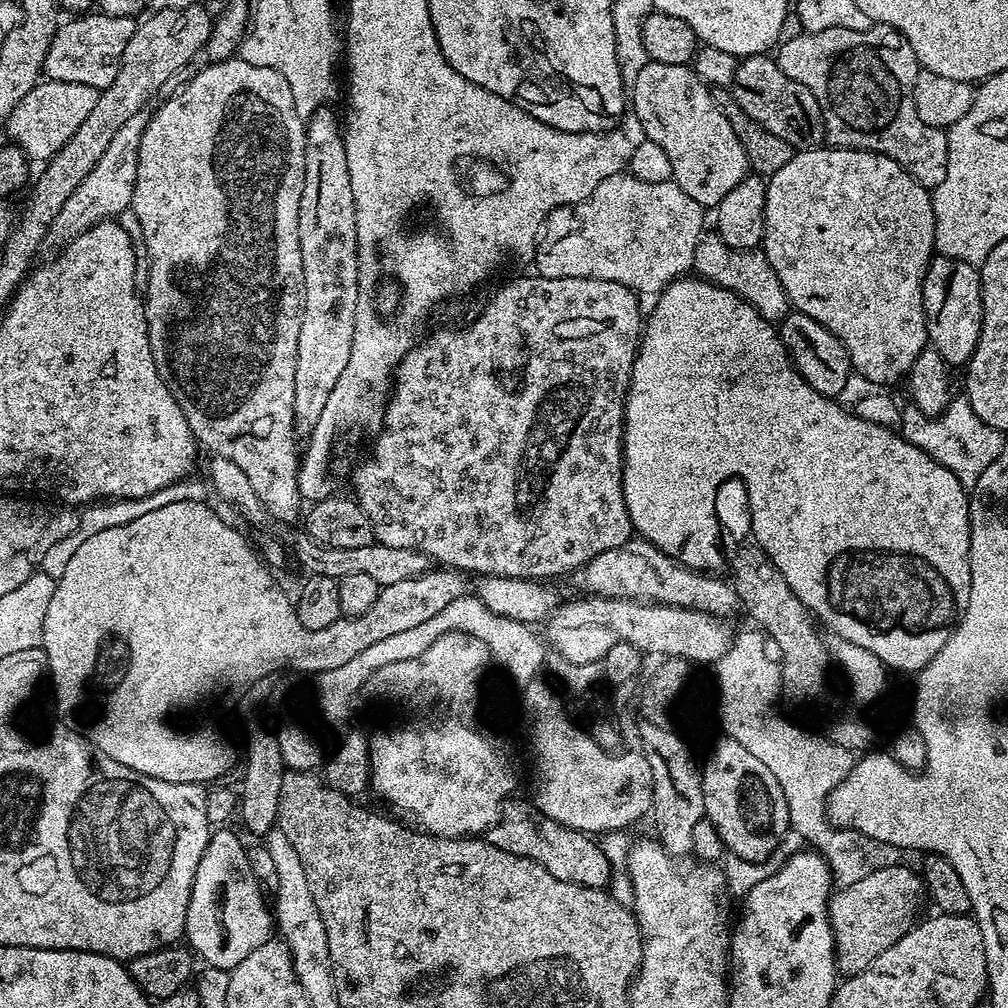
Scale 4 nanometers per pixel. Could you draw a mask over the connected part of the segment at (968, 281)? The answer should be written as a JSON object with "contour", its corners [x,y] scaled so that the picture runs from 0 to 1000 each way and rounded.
{"contour":[[[926,253],[917,273],[917,314],[921,341],[941,363],[959,362],[970,343],[976,318],[976,301],[972,291],[969,263],[959,262],[941,254]]]}

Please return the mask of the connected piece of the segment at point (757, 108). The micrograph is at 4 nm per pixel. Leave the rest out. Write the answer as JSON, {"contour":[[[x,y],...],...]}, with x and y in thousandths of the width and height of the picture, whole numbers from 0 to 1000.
{"contour":[[[765,55],[737,57],[730,64],[724,90],[732,105],[736,105],[736,109],[744,113],[748,121],[764,129],[764,133],[772,133],[772,137],[784,141],[787,149],[801,149],[818,142],[815,109],[808,93],[804,93],[800,85],[788,81],[788,77],[776,73]]]}

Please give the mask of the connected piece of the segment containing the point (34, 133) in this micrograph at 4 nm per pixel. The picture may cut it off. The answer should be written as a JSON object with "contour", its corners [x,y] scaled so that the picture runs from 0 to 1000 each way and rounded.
{"contour":[[[45,78],[37,83],[30,93],[16,105],[6,118],[7,137],[25,152],[29,160],[47,161],[52,154],[65,145],[65,141],[85,121],[89,109],[93,109],[93,101],[97,101],[99,91],[93,85],[81,85],[77,81],[58,81]]]}

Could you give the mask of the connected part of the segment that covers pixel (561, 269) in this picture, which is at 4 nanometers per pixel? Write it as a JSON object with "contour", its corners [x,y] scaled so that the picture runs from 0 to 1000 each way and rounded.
{"contour":[[[622,170],[593,181],[593,188],[577,201],[570,203],[571,223],[556,234],[545,246],[531,251],[531,273],[542,276],[593,276],[608,278],[626,286],[636,295],[650,295],[668,278],[678,275],[688,260],[688,244],[692,244],[698,226],[699,207],[685,192],[681,192],[666,178],[661,181],[637,181]]]}

